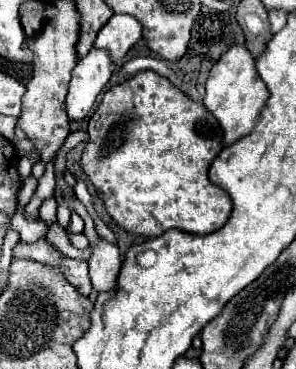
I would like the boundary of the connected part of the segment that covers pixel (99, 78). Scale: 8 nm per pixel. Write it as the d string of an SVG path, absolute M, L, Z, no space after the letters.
M92 49L86 57L78 59L76 67L72 69L72 79L66 95L66 113L70 121L80 121L90 113L110 75L110 55L106 55L102 49Z

